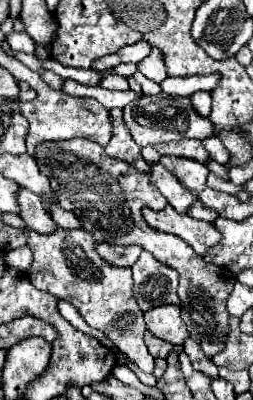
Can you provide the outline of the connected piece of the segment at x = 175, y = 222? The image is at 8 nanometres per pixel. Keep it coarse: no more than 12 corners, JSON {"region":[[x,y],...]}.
{"region":[[142,208],[154,230],[186,240],[200,256],[222,238],[210,222]]}

